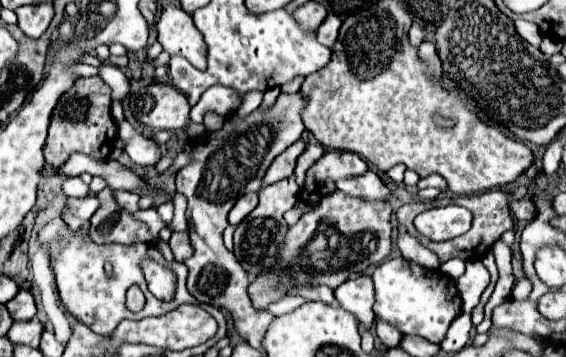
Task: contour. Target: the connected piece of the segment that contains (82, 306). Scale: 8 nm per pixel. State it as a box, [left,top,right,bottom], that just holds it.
[38,218,192,338]

